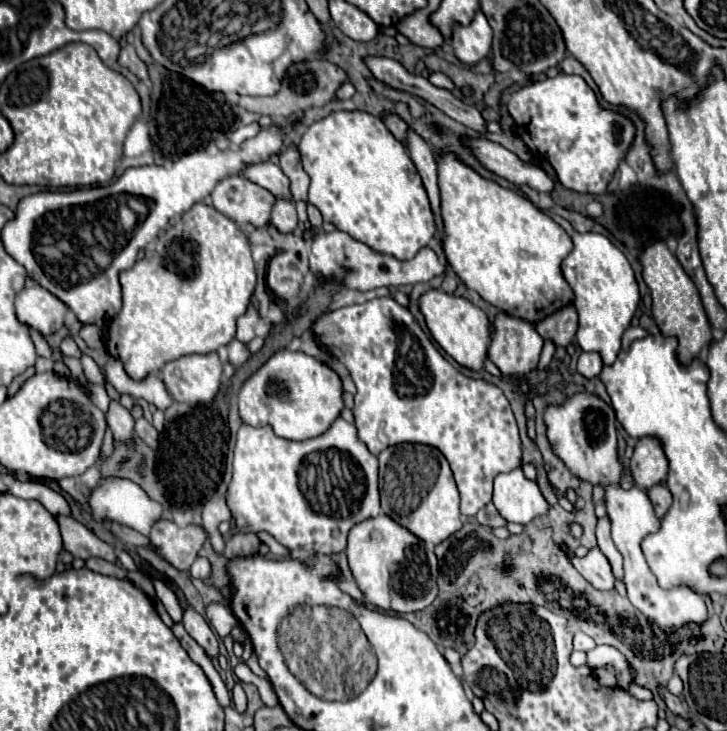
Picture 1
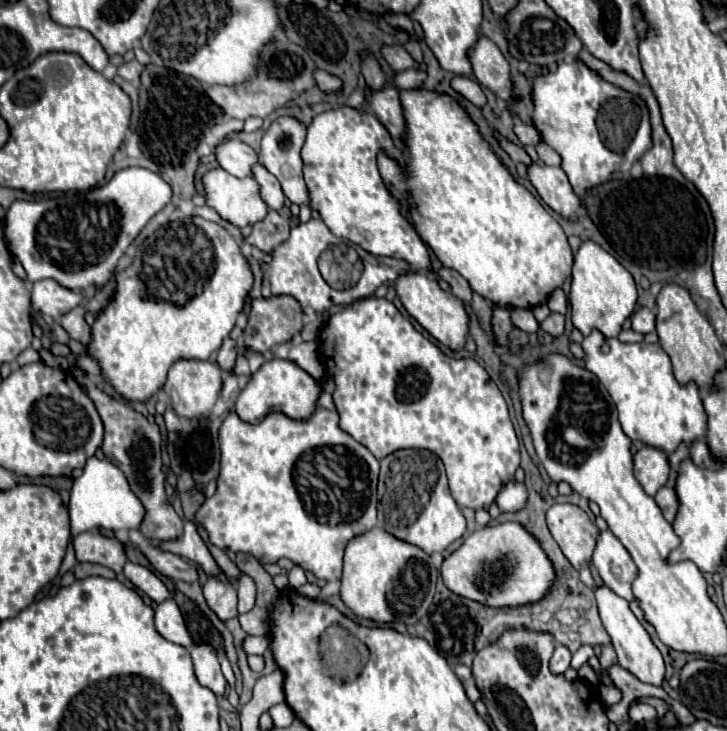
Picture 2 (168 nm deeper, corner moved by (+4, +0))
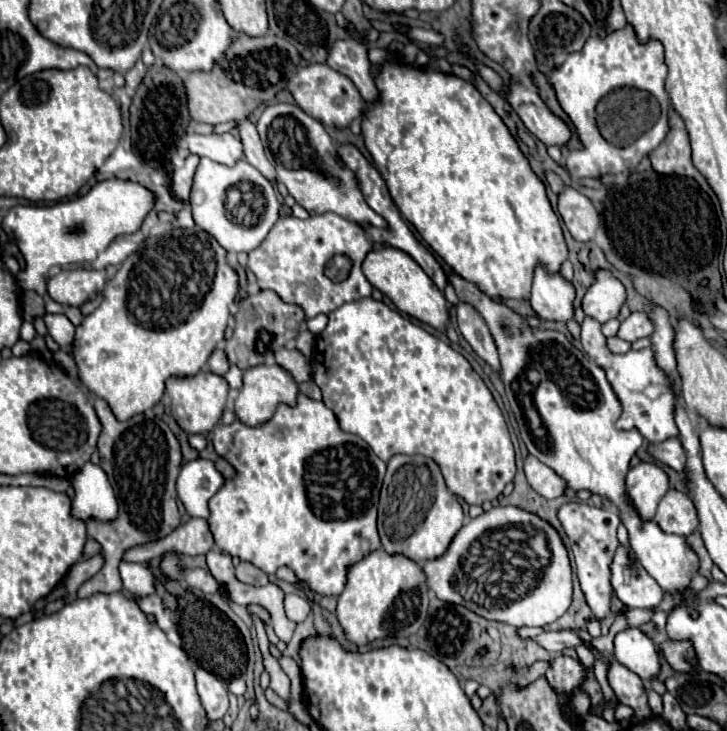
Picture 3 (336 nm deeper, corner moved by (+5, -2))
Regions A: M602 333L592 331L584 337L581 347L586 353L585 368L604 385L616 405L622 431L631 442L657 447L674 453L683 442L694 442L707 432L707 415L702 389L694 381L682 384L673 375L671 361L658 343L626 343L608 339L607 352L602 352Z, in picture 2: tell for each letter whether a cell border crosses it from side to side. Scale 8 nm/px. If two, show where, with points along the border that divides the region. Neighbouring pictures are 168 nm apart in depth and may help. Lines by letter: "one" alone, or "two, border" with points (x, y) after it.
A: one

